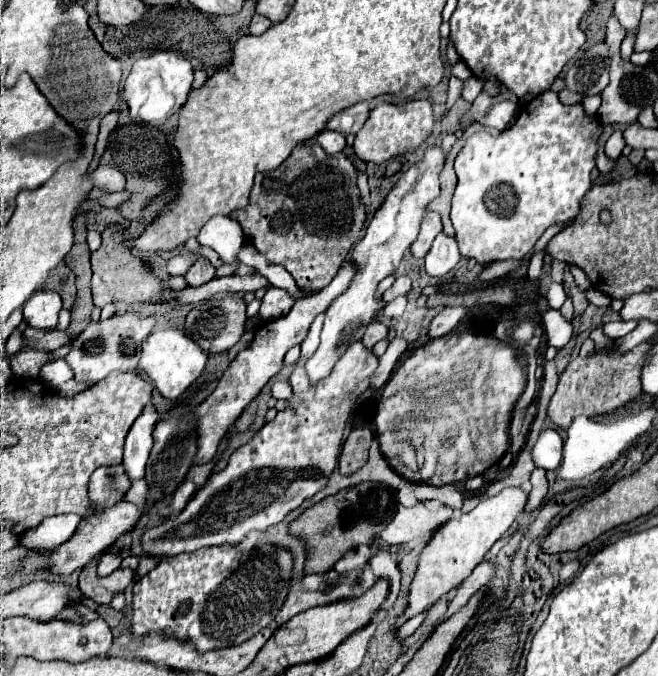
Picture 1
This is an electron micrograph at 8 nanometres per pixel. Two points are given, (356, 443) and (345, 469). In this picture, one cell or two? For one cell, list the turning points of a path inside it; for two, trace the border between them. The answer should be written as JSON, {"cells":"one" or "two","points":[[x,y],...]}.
{"cells":"one","points":[[344,467]]}

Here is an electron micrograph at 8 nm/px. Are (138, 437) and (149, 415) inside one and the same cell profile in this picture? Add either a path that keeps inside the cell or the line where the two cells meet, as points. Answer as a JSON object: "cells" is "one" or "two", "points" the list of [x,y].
{"cells":"one","points":[[145,427]]}

